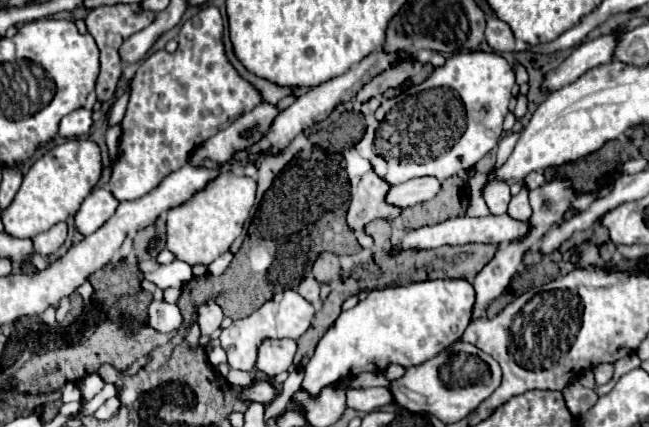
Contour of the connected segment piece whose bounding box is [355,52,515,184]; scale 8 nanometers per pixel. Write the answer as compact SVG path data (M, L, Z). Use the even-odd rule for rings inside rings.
M459 52L459 54L453 54L451 58L447 58L445 66L435 68L435 72L433 72L423 84L419 84L419 88L413 88L413 90L419 90L419 94L423 94L425 114L423 114L423 124L413 124L413 128L409 128L409 134L407 134L407 138L405 138L405 144L401 144L399 160L395 160L395 162L391 162L391 160L385 162L385 156L379 156L379 152L377 152L377 148L375 148L377 130L373 130L373 124L369 124L369 130L365 132L365 136L361 138L361 142L355 146L355 150L357 150L361 156L369 158L371 164L373 164L373 170L375 170L381 178L385 178L389 184L403 184L403 182L407 182L407 180L411 180L411 178L417 178L417 176L437 176L439 180L445 180L445 178L449 178L449 176L455 176L459 170L471 168L477 160L481 160L489 150L493 150L493 148L497 146L499 136L501 136L501 132L503 132L503 128L501 128L501 126L503 126L503 120L505 120L505 116L507 116L507 112L509 112L507 106L509 106L509 100L511 100L511 88L513 88L513 84L515 84L513 68L511 68L511 64L509 64L503 56L499 56L499 54L495 54L495 52Z

